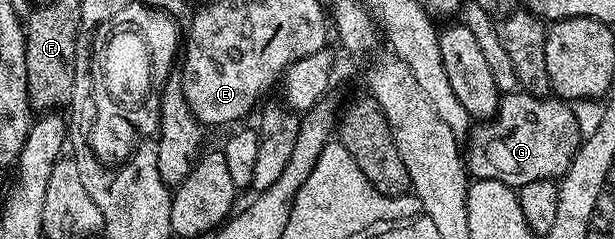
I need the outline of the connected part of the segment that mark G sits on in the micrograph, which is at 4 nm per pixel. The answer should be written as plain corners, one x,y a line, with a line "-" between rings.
524,91
504,94
492,121
478,124
468,134
469,150
464,150
463,160
470,178
495,179
504,185
520,187
564,177
583,141
573,109
572,104
553,95
533,97

